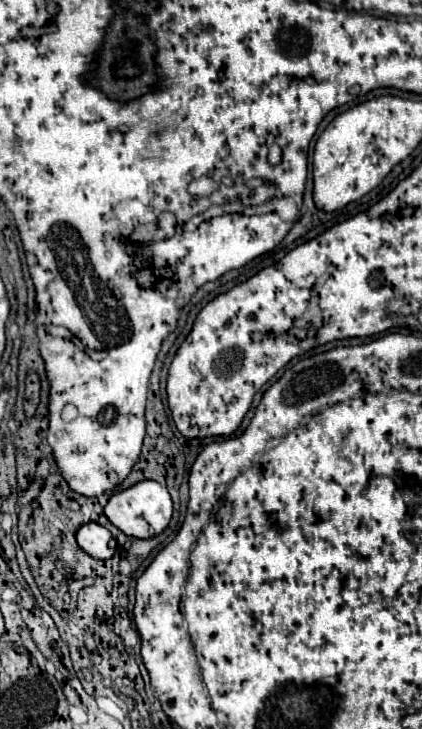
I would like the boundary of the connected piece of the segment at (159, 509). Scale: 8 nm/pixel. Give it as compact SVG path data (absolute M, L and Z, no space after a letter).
M141 480L135 486L115 492L107 506L105 506L105 516L127 536L135 536L135 538L151 538L157 536L159 532L163 532L171 520L173 514L173 504L171 504L171 496L167 492L165 486L161 486L155 480Z

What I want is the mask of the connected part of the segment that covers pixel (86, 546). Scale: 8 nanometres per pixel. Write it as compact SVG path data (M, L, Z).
M87 522L77 530L77 544L89 556L99 558L99 560L111 558L115 554L115 550L117 550L111 532L105 526L97 524L97 522Z

